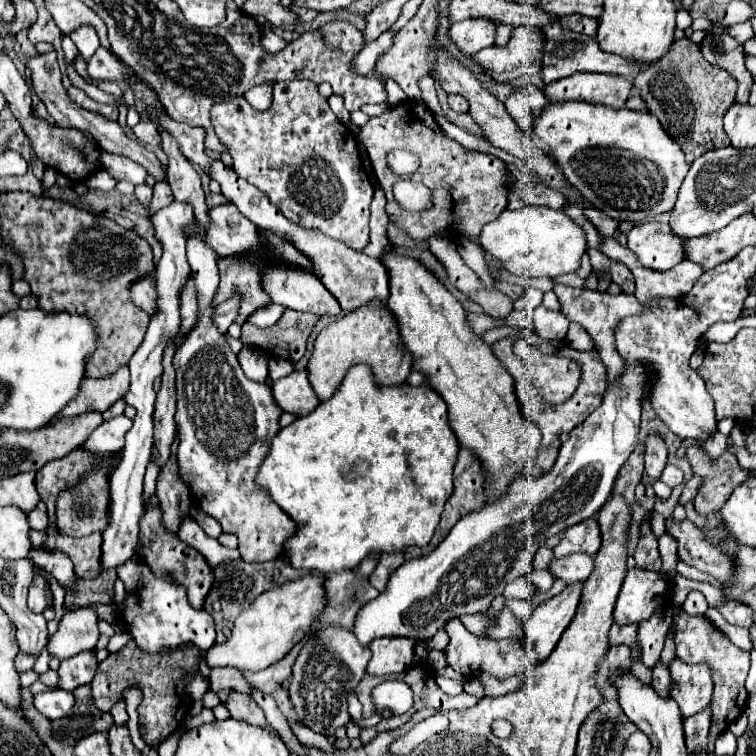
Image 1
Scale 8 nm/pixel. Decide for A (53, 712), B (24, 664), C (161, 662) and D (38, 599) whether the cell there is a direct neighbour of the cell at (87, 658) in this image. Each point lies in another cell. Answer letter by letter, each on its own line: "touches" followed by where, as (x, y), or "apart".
A: touches (64, 690)
B: apart
C: touches (94, 673)
D: apart

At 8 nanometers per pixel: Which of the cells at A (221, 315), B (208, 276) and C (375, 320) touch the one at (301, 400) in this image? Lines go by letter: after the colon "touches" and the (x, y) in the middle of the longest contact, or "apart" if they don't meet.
A: apart
B: touches (274, 400)
C: touches (311, 387)

